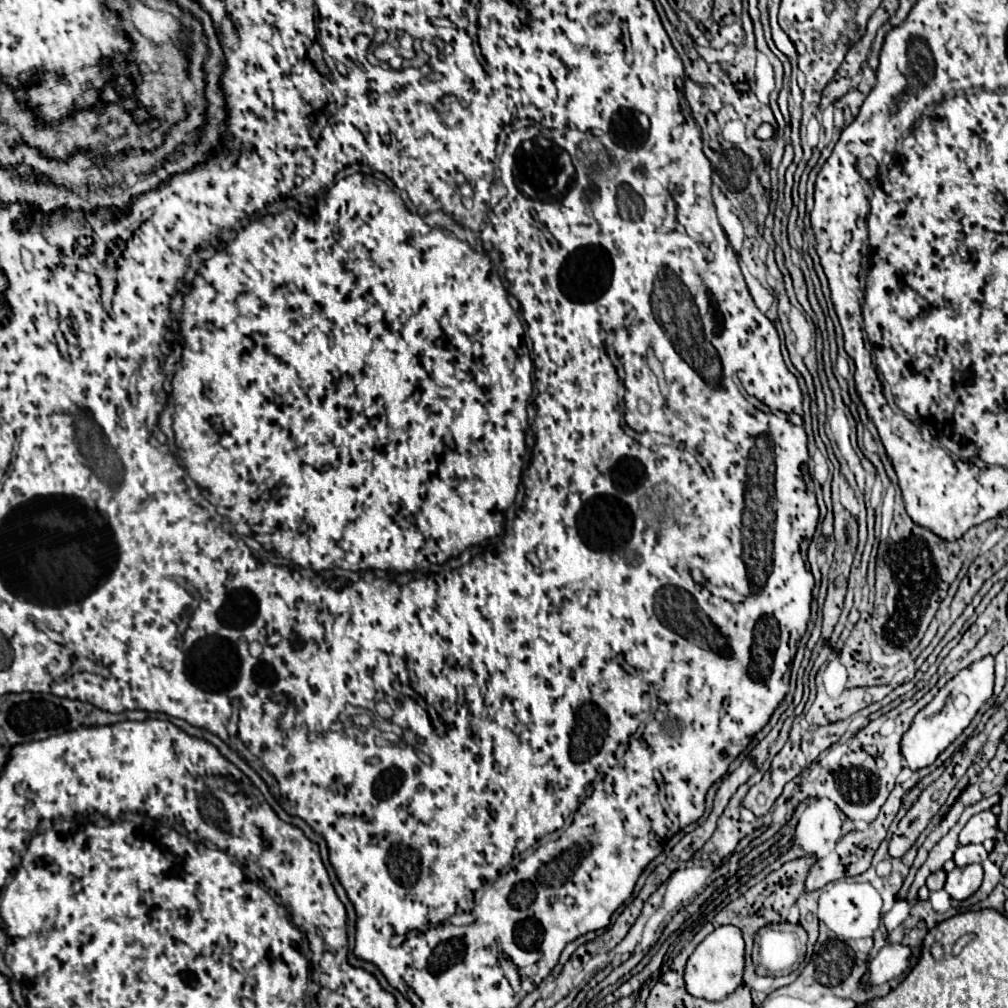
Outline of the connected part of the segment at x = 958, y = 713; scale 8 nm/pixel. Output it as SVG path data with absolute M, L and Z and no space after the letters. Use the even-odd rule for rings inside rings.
M985 656L973 662L969 668L961 670L953 680L949 680L935 698L917 712L911 722L911 728L903 734L901 756L907 762L909 770L919 770L935 762L935 758L969 726L977 710L993 696L993 658Z

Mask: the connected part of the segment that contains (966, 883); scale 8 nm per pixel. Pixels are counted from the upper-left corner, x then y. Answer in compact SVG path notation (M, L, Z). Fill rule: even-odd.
M971 864L965 868L955 868L953 872L947 874L945 882L945 892L953 900L967 900L971 894L977 892L983 880L983 868L981 864Z

